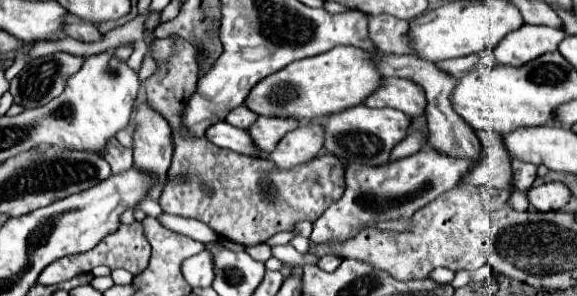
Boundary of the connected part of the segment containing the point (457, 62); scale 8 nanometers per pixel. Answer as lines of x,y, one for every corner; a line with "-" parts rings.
470,54
470,56
462,56
462,58
442,60
442,62
438,62
436,66
438,66
442,72
446,72
446,74
458,78
458,76
462,76
464,72
468,72
472,66
476,66
478,60
480,60
478,54

